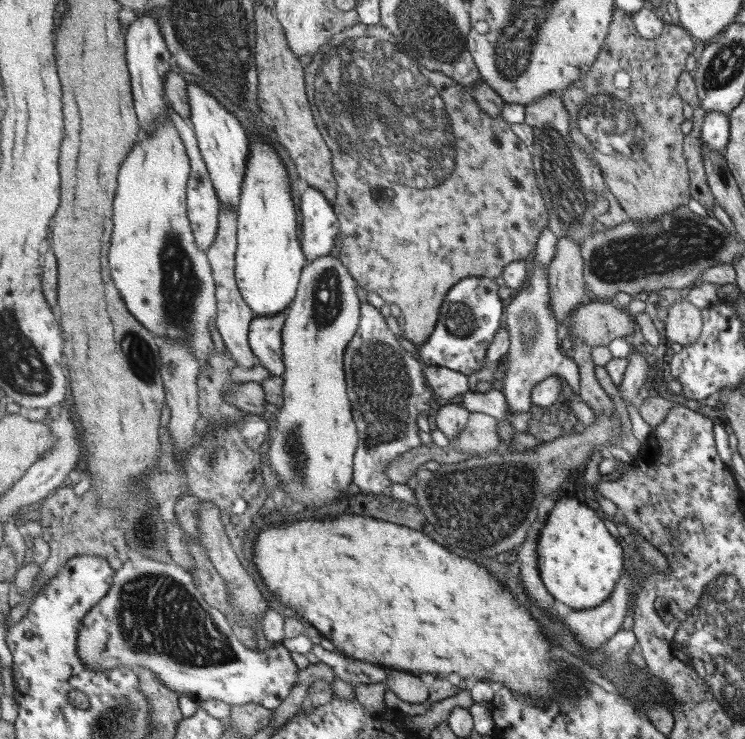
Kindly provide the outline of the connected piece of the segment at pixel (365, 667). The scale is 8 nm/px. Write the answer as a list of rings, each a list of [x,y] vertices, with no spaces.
[[[317,644],[312,651],[323,663],[331,666],[336,675],[348,684],[377,684],[384,683],[388,678],[384,666],[375,665],[371,662],[356,660],[347,654],[325,650]]]

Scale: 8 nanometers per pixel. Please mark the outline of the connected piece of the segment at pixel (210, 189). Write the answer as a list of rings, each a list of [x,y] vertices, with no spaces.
[[[167,102],[167,108],[169,108],[169,118],[175,124],[177,132],[179,132],[179,136],[183,140],[183,146],[187,150],[189,162],[191,162],[191,174],[189,174],[188,181],[188,218],[192,222],[197,245],[201,250],[207,252],[212,244],[216,242],[217,235],[220,232],[220,201],[208,172],[208,166],[201,155],[201,148],[194,134],[194,125],[191,120],[186,122],[185,119],[180,117],[169,102]]]

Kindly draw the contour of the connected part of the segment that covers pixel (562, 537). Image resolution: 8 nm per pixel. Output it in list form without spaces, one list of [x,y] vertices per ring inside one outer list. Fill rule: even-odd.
[[[561,496],[541,529],[537,545],[541,578],[557,600],[575,611],[605,603],[615,581],[621,578],[623,552],[617,540],[605,530],[604,518],[590,501]]]

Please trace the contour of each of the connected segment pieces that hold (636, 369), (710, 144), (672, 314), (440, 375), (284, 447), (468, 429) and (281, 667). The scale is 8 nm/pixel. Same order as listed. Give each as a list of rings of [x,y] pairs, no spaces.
[[[631,349],[626,360],[627,366],[622,374],[622,381],[618,390],[624,404],[630,402],[637,408],[640,401],[637,392],[641,384],[646,381],[649,363],[642,356],[642,353],[635,349]]]
[[[709,111],[704,114],[700,126],[700,147],[723,152],[728,141],[729,114]]]
[[[677,301],[671,305],[665,320],[665,334],[670,343],[677,342],[681,346],[691,344],[701,334],[702,320],[700,310],[689,301]]]
[[[425,367],[425,377],[440,402],[454,402],[469,391],[469,375],[447,367]]]
[[[330,254],[321,256],[304,268],[296,300],[287,310],[284,326],[283,352],[286,370],[282,374],[285,404],[276,413],[277,425],[267,452],[270,469],[281,478],[281,488],[295,502],[303,502],[307,508],[323,508],[333,500],[339,502],[347,496],[354,482],[354,464],[359,446],[360,428],[352,411],[348,395],[348,381],[344,366],[345,351],[357,334],[361,322],[361,300],[355,287],[358,281],[349,268]]]
[[[472,413],[467,426],[450,442],[450,448],[461,452],[483,455],[487,450],[499,449],[502,440],[498,434],[499,419],[485,413]]]
[[[141,557],[137,560],[128,559],[122,565],[122,567],[116,571],[116,578],[113,582],[112,590],[108,592],[104,600],[101,600],[97,607],[87,612],[87,616],[83,620],[83,626],[80,629],[80,642],[78,643],[80,648],[80,656],[84,660],[84,664],[91,670],[98,670],[98,672],[108,672],[108,670],[114,670],[114,668],[122,668],[122,666],[129,666],[139,670],[140,668],[151,668],[169,689],[173,689],[176,692],[184,695],[185,697],[191,697],[197,701],[206,701],[207,699],[215,699],[227,703],[229,706],[243,705],[253,702],[255,704],[261,704],[264,708],[273,711],[275,708],[279,708],[283,704],[283,700],[289,696],[291,692],[291,686],[297,682],[297,671],[299,668],[295,666],[293,662],[293,656],[291,652],[284,646],[283,642],[278,644],[273,649],[267,651],[249,650],[244,646],[244,643],[235,636],[233,626],[230,624],[230,620],[224,612],[215,608],[204,597],[204,593],[198,588],[193,574],[187,568],[179,565],[177,562],[164,563],[157,560],[151,560],[151,558]]]

